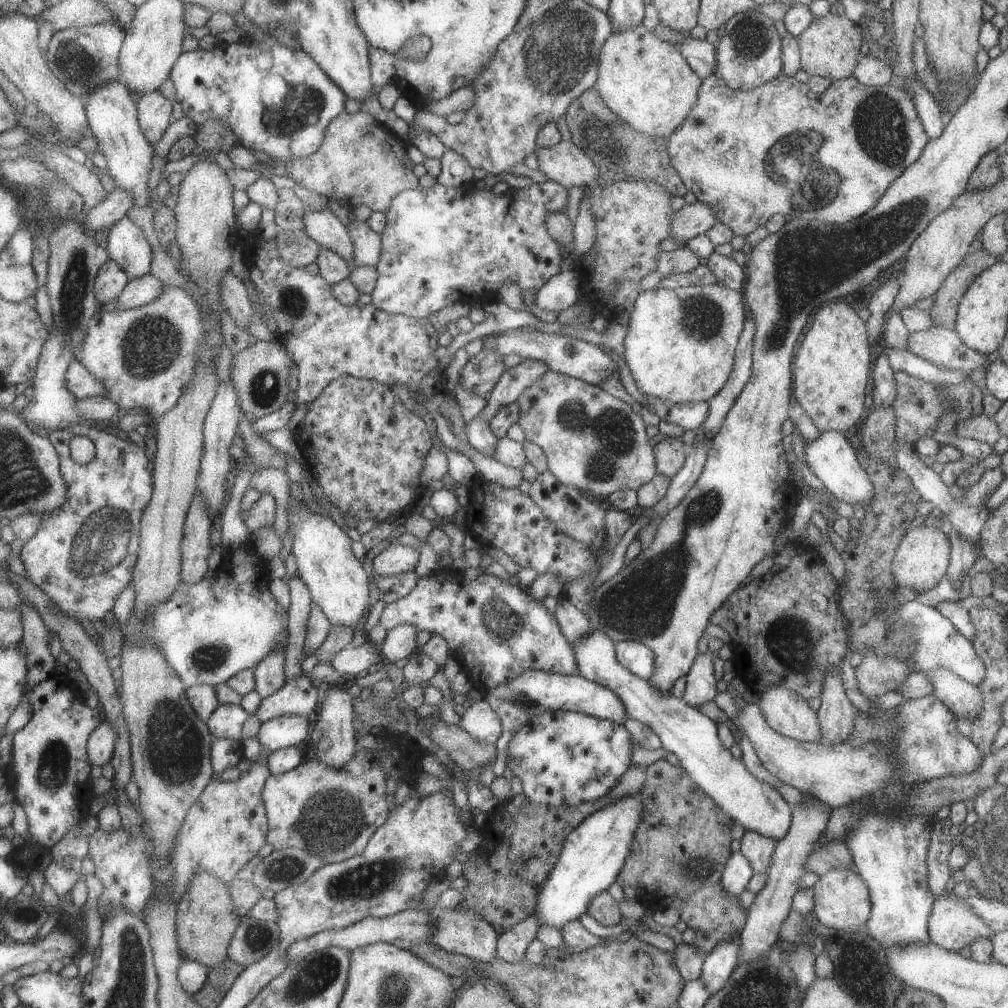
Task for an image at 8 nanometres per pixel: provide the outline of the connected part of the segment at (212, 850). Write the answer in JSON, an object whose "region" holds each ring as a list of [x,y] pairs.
{"region":[[[270,752],[264,754],[262,761],[253,762],[249,771],[243,772],[239,780],[223,782],[218,777],[208,786],[207,792],[192,808],[188,819],[184,820],[184,827],[178,832],[176,848],[172,852],[172,862],[170,866],[176,870],[174,884],[170,886],[176,896],[176,902],[181,900],[192,890],[192,884],[195,883],[196,876],[212,875],[224,884],[231,886],[238,879],[238,874],[250,860],[260,854],[263,846],[269,844],[269,835],[271,832],[271,821],[267,810],[267,802],[264,801],[264,788],[268,780],[273,776],[270,765]]]}

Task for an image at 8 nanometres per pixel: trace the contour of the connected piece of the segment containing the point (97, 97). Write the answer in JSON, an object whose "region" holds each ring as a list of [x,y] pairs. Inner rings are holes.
{"region":[[[112,80],[88,94],[86,104],[92,132],[99,142],[101,152],[109,161],[108,171],[117,188],[132,192],[137,206],[150,206],[152,196],[148,182],[157,154],[155,145],[148,140],[142,128],[138,99],[124,81]]]}

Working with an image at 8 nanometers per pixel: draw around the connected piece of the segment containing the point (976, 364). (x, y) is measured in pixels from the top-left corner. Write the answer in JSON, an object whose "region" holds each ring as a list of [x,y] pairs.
{"region":[[[944,326],[930,327],[908,336],[906,349],[915,356],[936,367],[960,369],[966,373],[987,368],[991,362],[988,356],[968,348],[954,329]]]}

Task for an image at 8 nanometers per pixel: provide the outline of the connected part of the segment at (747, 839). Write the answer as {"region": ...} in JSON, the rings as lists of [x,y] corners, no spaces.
{"region":[[[746,831],[741,844],[741,852],[748,858],[754,873],[768,873],[778,842],[758,832]]]}

